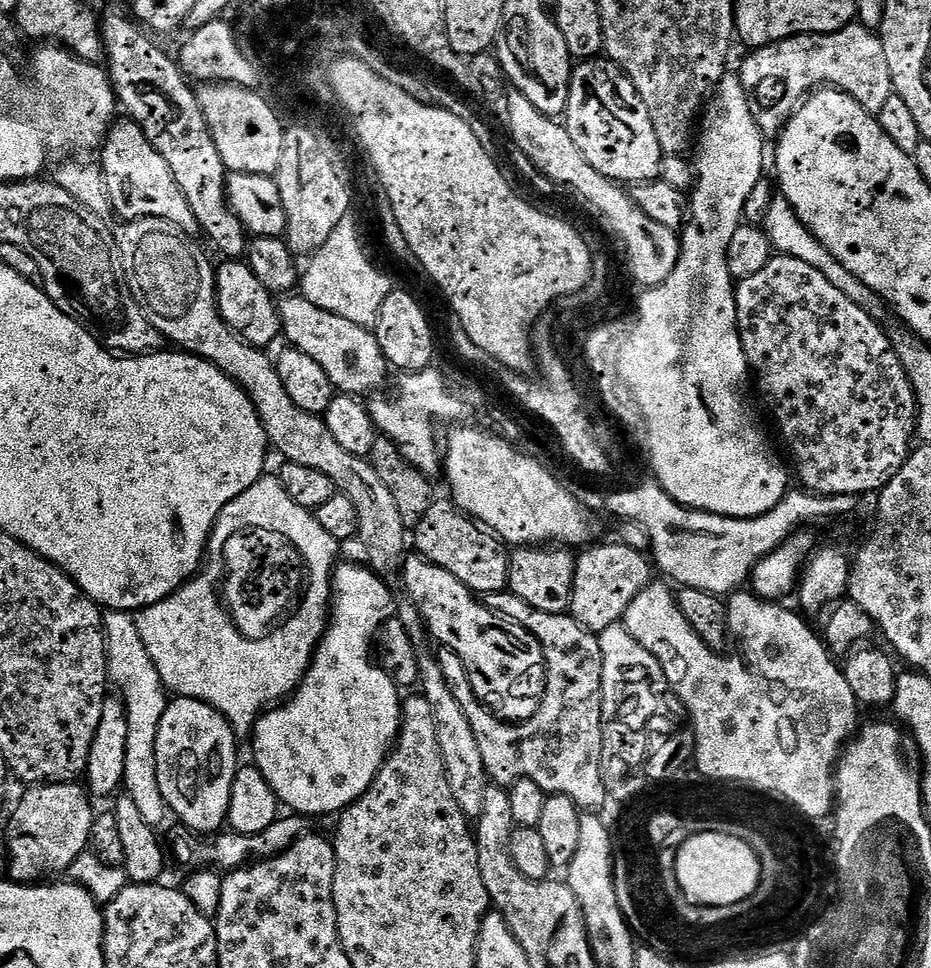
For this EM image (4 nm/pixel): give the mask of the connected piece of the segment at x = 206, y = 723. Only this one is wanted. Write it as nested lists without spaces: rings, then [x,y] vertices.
[[[179,697],[173,699],[168,705],[166,714],[162,714],[162,722],[158,726],[158,738],[156,739],[156,765],[158,766],[158,786],[162,786],[162,798],[166,798],[168,811],[173,817],[177,816],[179,823],[185,828],[191,828],[193,832],[209,834],[208,832],[219,833],[220,827],[225,827],[228,819],[228,807],[230,806],[230,786],[234,786],[234,778],[238,761],[236,761],[236,739],[237,733],[233,725],[228,723],[228,719],[222,715],[217,708],[211,708],[209,704],[203,704],[202,701],[192,700],[189,697]]]

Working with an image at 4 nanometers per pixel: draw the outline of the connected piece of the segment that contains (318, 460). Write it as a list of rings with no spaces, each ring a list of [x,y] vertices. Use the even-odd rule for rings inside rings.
[[[146,218],[145,220],[129,220],[115,225],[116,245],[120,251],[120,261],[124,267],[124,280],[128,284],[128,293],[136,300],[136,305],[143,312],[159,332],[164,335],[165,341],[172,340],[177,349],[193,356],[200,356],[209,360],[218,370],[226,373],[231,380],[238,382],[246,390],[246,394],[254,402],[258,410],[258,418],[268,435],[269,445],[284,455],[283,459],[298,466],[311,466],[321,474],[326,474],[330,482],[334,482],[337,493],[346,498],[356,511],[358,526],[356,535],[358,544],[368,551],[367,563],[373,572],[381,578],[389,578],[401,571],[410,548],[410,528],[402,518],[398,505],[394,503],[394,494],[390,494],[386,482],[378,478],[374,466],[362,456],[346,454],[342,446],[338,446],[334,434],[326,426],[323,416],[315,416],[306,410],[298,410],[290,394],[286,394],[286,386],[282,386],[282,378],[278,378],[276,361],[267,351],[250,346],[242,337],[220,317],[220,307],[216,301],[216,268],[208,261],[208,256],[196,245],[197,241],[183,232],[174,222],[162,218]]]

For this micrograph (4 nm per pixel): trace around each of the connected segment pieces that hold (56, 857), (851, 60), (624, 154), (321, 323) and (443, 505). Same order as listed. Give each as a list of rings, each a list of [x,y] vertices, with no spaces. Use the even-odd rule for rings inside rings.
[[[80,782],[66,784],[38,784],[27,789],[28,793],[20,800],[20,805],[12,812],[12,821],[8,824],[7,839],[7,879],[18,884],[32,884],[43,881],[51,872],[67,873],[69,868],[88,848],[88,839],[92,829],[94,811],[93,797],[87,787]]]
[[[860,22],[850,23],[837,32],[791,36],[788,40],[779,40],[777,44],[768,44],[764,48],[749,51],[747,54],[749,56],[745,58],[744,65],[738,69],[738,75],[742,86],[748,92],[754,118],[765,137],[768,138],[783,132],[784,125],[788,123],[797,108],[821,86],[831,86],[837,88],[839,92],[850,94],[850,98],[854,98],[854,102],[858,102],[862,110],[866,110],[875,117],[879,117],[886,98],[894,94],[890,66],[886,62],[886,50],[882,50],[880,37],[873,29],[871,32],[870,29],[863,28]]]
[[[607,58],[585,60],[575,65],[568,91],[568,111],[566,127],[574,146],[582,150],[586,162],[606,178],[615,180],[621,186],[645,184],[647,180],[657,179],[661,175],[664,163],[664,151],[658,146],[658,134],[654,134],[654,122],[650,122],[650,110],[638,94],[634,82],[615,62]]]
[[[302,294],[285,295],[279,301],[279,306],[283,339],[285,341],[288,339],[287,343],[291,347],[302,350],[302,354],[314,358],[314,362],[318,362],[318,366],[322,366],[322,370],[326,370],[326,378],[330,378],[333,389],[337,393],[364,398],[367,397],[367,392],[377,391],[376,393],[379,393],[381,391],[379,388],[388,380],[390,365],[378,346],[378,338],[372,328],[363,328],[354,322],[346,322],[346,318],[338,318],[334,314],[314,306]]]
[[[433,499],[430,510],[414,524],[414,548],[442,570],[450,570],[458,582],[477,594],[502,592],[508,587],[509,549],[499,536],[460,511],[451,499]]]

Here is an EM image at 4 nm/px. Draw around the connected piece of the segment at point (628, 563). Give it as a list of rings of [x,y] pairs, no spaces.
[[[596,542],[576,556],[574,590],[570,614],[586,630],[599,633],[610,626],[621,623],[626,610],[642,590],[653,583],[653,565],[643,552],[631,549],[621,542],[604,544]]]

